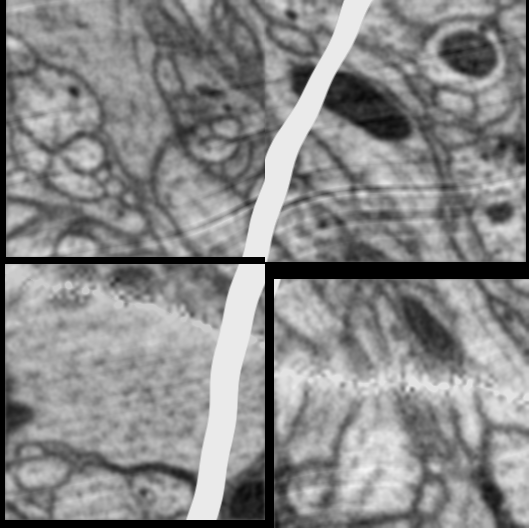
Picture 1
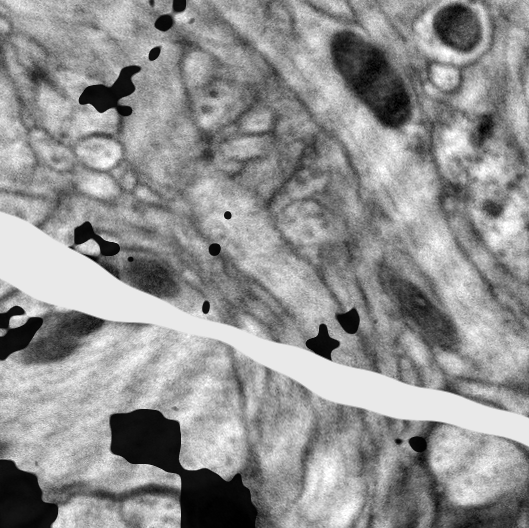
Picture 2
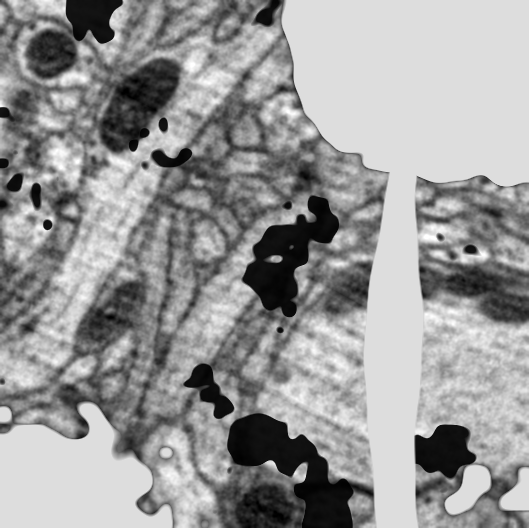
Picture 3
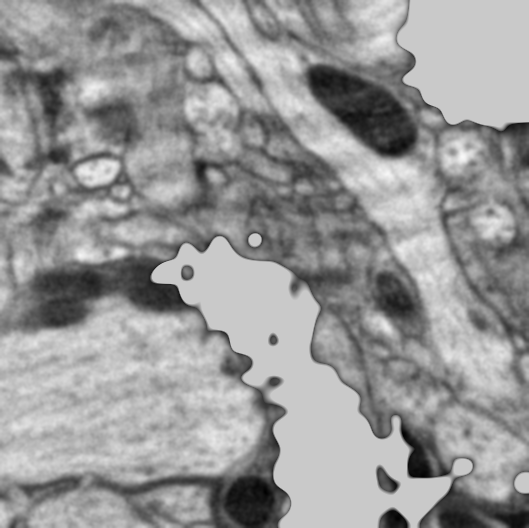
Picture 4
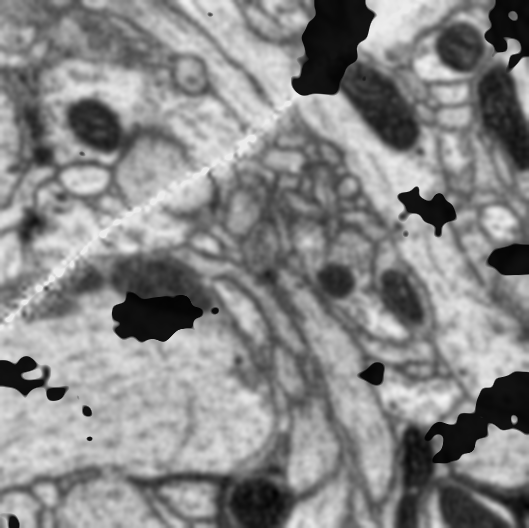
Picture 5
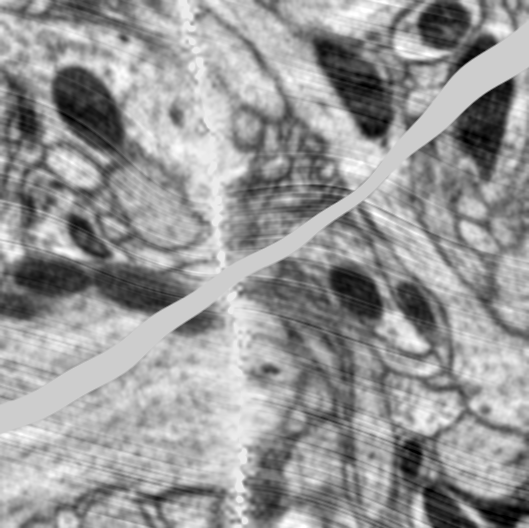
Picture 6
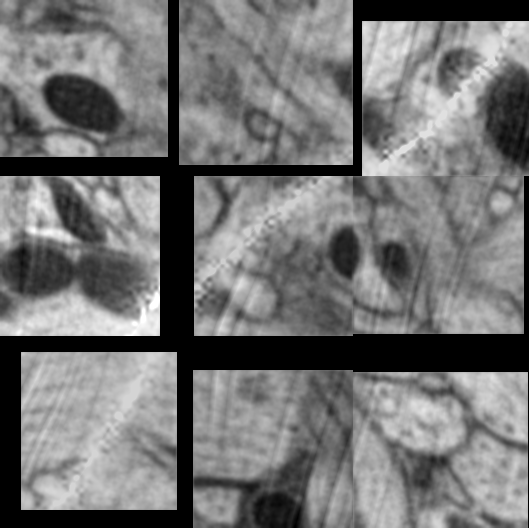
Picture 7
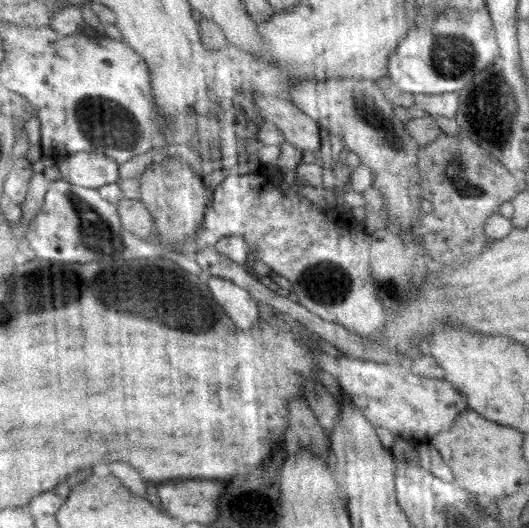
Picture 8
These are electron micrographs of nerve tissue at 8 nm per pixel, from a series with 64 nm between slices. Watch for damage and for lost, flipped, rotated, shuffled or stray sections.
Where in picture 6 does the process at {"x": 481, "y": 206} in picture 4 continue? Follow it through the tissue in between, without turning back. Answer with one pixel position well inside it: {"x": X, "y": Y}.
{"x": 477, "y": 238}

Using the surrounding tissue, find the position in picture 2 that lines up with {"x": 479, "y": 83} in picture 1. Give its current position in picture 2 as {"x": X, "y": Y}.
{"x": 465, "y": 57}

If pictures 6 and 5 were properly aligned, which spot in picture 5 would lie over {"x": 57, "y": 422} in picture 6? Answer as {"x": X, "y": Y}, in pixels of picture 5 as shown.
{"x": 36, "y": 399}

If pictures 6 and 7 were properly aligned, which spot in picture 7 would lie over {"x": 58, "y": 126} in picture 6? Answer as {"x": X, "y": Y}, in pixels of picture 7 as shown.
{"x": 53, "y": 119}

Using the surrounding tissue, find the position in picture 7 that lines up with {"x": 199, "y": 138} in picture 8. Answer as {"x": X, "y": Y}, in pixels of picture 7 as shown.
{"x": 196, "y": 138}

